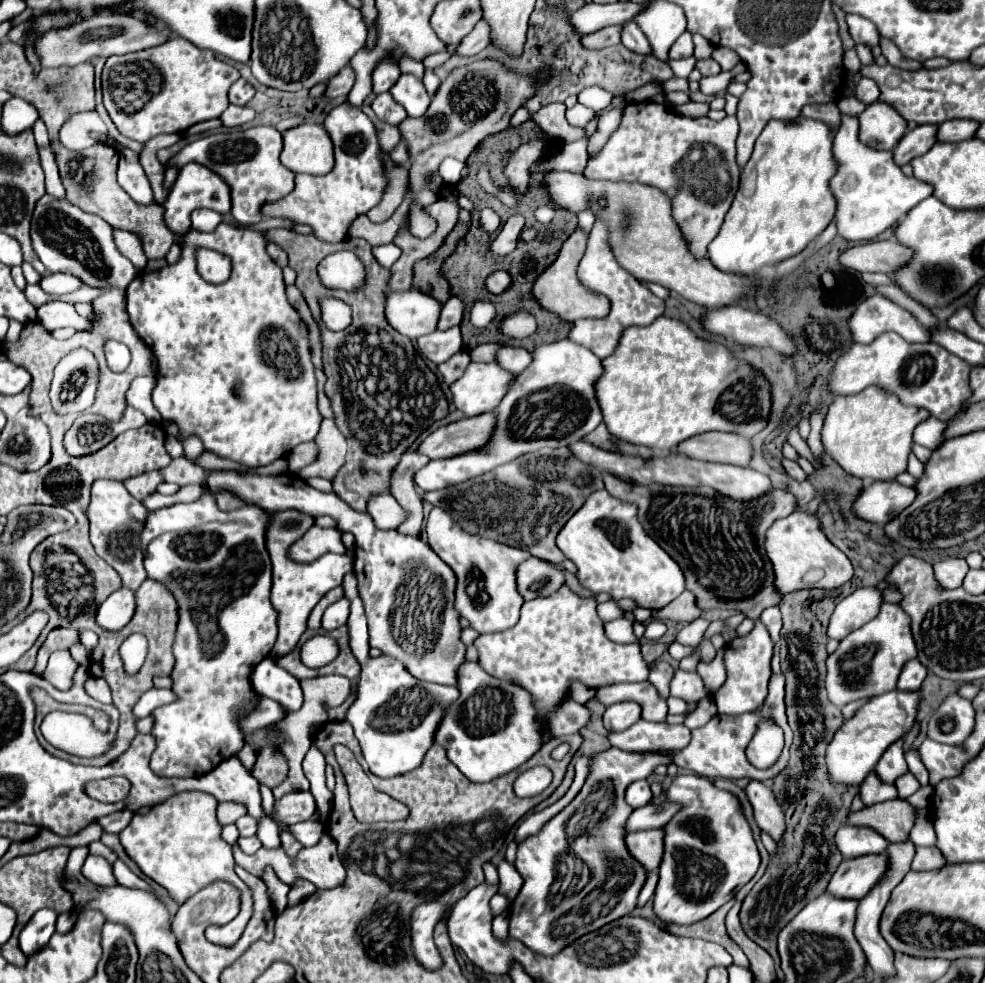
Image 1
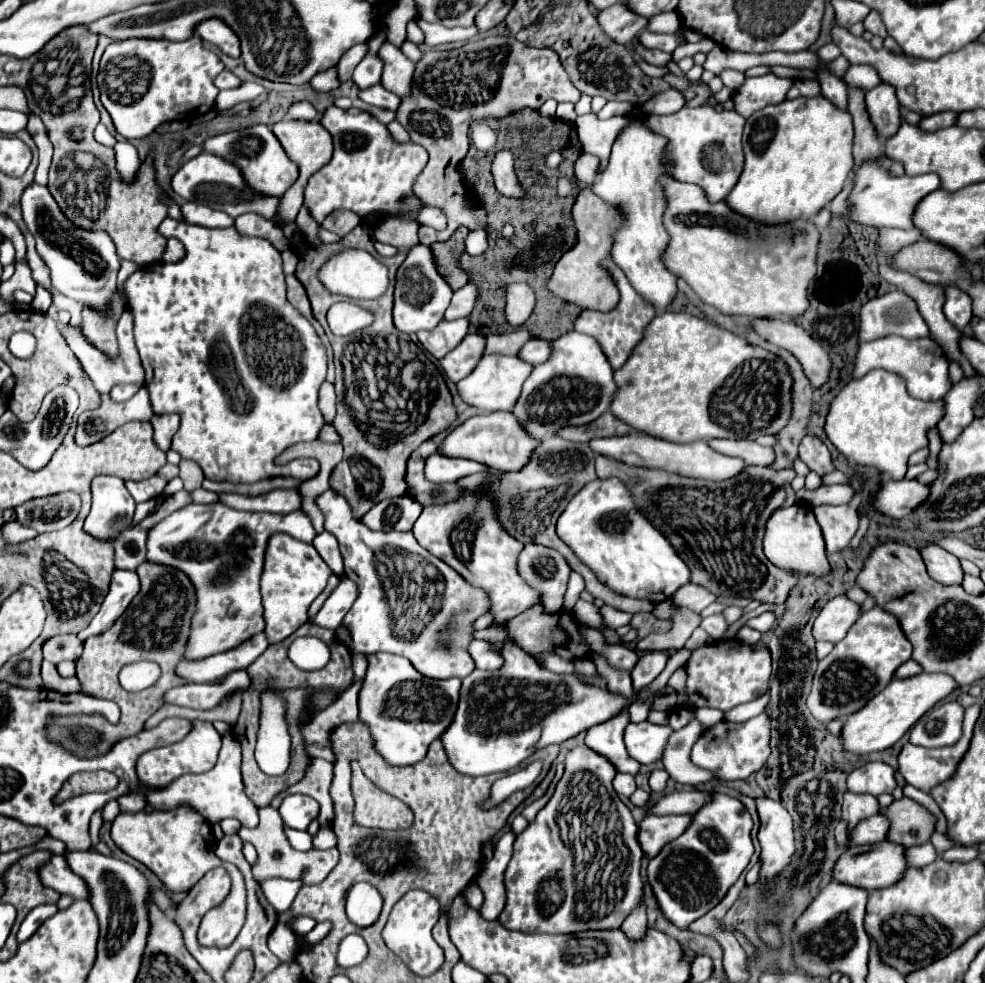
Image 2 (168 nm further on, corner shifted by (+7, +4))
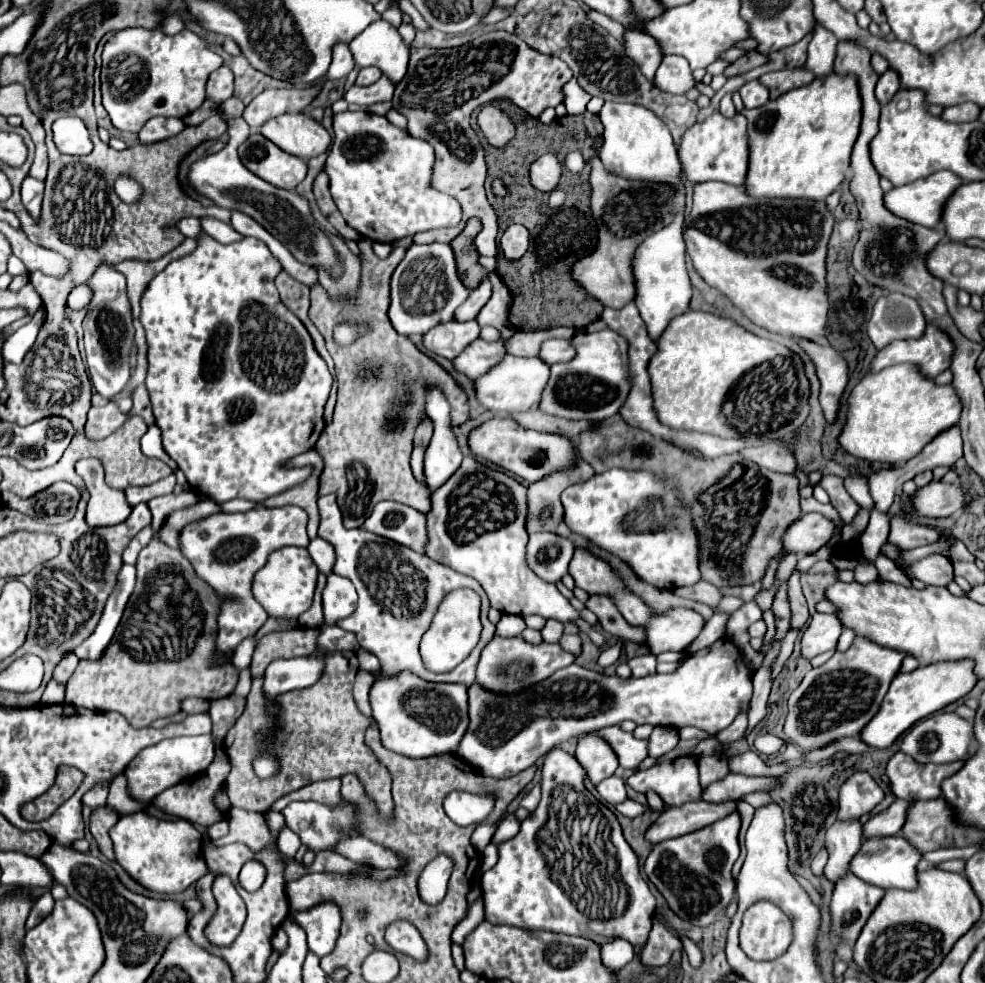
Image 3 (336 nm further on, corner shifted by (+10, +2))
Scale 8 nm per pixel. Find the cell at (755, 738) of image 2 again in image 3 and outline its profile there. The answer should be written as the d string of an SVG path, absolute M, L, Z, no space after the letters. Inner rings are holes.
M678 756L664 760L648 770L634 772L628 780L636 792L654 790L668 806L680 806L684 802L698 800L698 760L688 756Z

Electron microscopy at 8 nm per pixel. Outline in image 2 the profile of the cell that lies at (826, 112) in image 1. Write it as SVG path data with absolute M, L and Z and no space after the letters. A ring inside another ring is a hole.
M793 80L793 88L789 88L787 98L799 98L799 96L817 96L821 94L819 82L817 80Z

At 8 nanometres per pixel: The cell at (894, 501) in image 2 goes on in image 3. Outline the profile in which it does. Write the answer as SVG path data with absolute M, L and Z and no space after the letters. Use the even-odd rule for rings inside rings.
M930 482L916 490L912 496L912 506L918 514L940 518L950 516L954 512L960 512L966 504L964 490L956 484L944 484L944 482Z

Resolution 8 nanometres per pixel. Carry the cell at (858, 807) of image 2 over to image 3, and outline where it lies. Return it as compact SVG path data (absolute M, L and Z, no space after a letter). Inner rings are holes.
M858 818L852 820L836 820L826 832L826 848L830 852L828 864L824 868L826 878L836 882L842 874L846 874L846 866L850 858L860 850L862 842L862 824Z

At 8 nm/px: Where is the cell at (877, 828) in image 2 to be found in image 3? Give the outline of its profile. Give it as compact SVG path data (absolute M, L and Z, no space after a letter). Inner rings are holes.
M894 802L890 808L886 808L884 812L876 814L874 818L870 818L864 824L864 836L866 838L878 838L878 836L894 836L902 830L904 820L906 820L906 808L908 802Z

